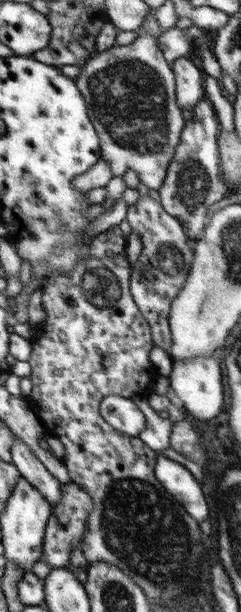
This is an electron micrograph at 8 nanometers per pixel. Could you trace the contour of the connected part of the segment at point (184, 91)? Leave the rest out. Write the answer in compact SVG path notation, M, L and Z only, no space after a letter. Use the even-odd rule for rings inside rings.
M186 56L177 58L172 63L172 69L176 74L177 105L184 108L193 107L204 97L201 71Z

